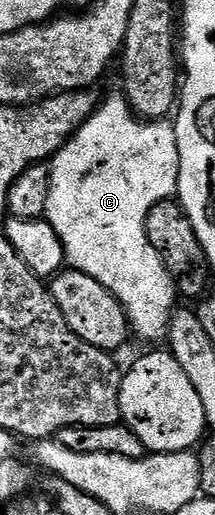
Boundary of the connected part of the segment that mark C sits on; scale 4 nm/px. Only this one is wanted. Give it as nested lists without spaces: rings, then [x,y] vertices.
[[[117,94],[97,107],[75,136],[52,157],[50,167],[52,185],[46,219],[64,246],[67,263],[75,271],[90,274],[94,282],[102,282],[118,298],[135,335],[137,332],[144,340],[163,341],[172,325],[178,293],[176,280],[148,237],[148,215],[158,202],[173,199],[180,186],[175,127],[164,120],[149,122],[137,116],[127,96]]]

